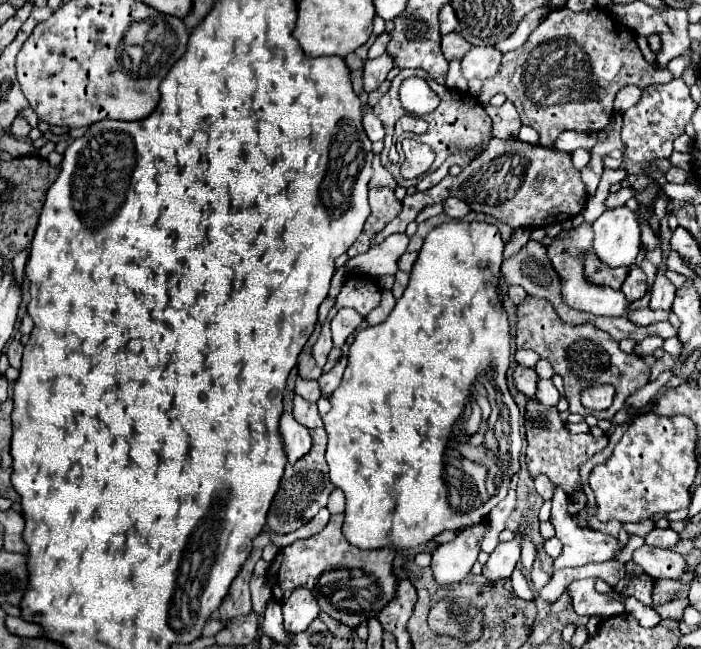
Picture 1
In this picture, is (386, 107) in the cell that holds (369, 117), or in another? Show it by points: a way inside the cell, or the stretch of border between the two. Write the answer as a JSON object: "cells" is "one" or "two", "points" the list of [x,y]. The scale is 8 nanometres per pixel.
{"cells":"two","points":[[373,110],[373,112],[378,116],[378,119],[380,119],[380,121],[382,121],[382,123],[384,124],[386,130],[384,142]]}

